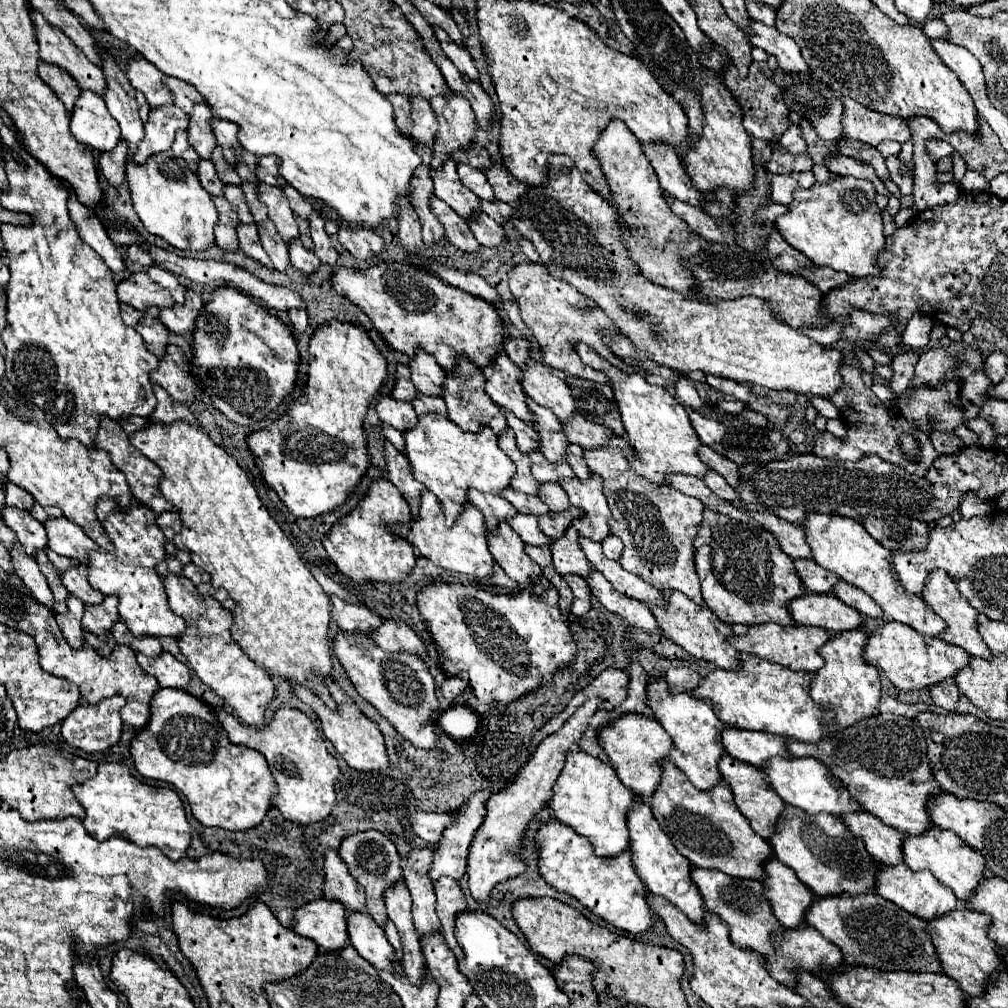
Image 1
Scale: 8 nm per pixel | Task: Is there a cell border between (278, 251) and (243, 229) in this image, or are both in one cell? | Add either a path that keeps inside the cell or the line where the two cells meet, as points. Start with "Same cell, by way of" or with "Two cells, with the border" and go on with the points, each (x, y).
Two cells, with the border (257, 225), (262, 246), (268, 253), (268, 256), (270, 256), (275, 269)

